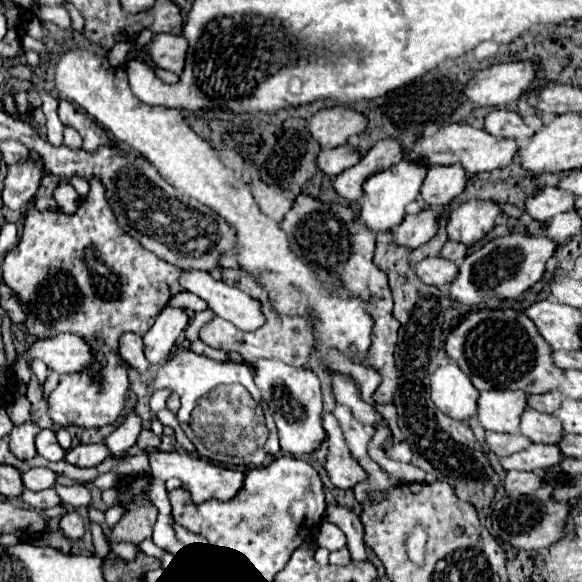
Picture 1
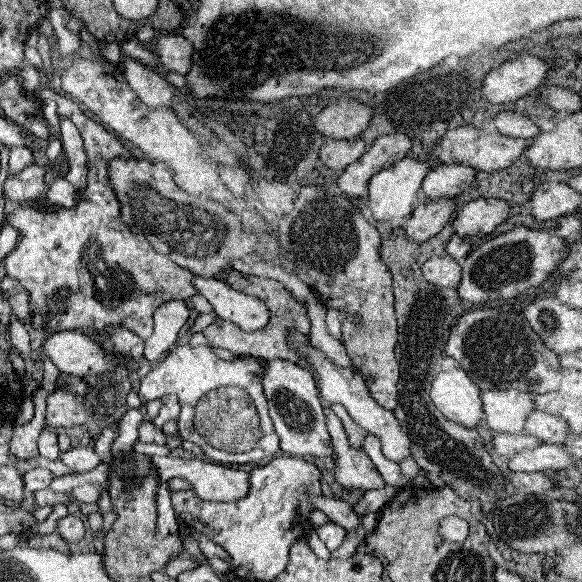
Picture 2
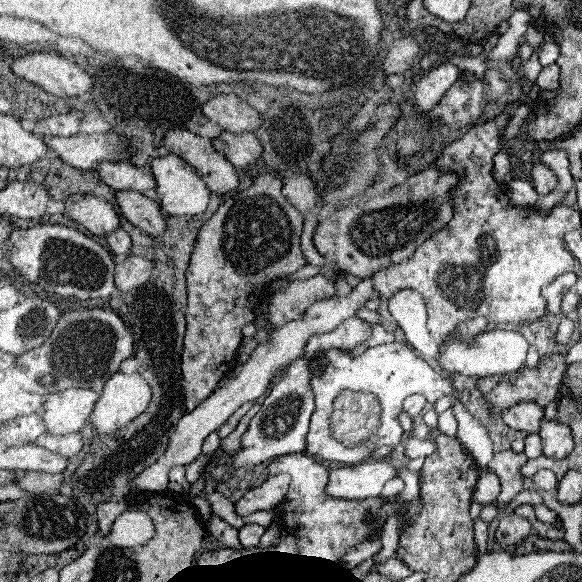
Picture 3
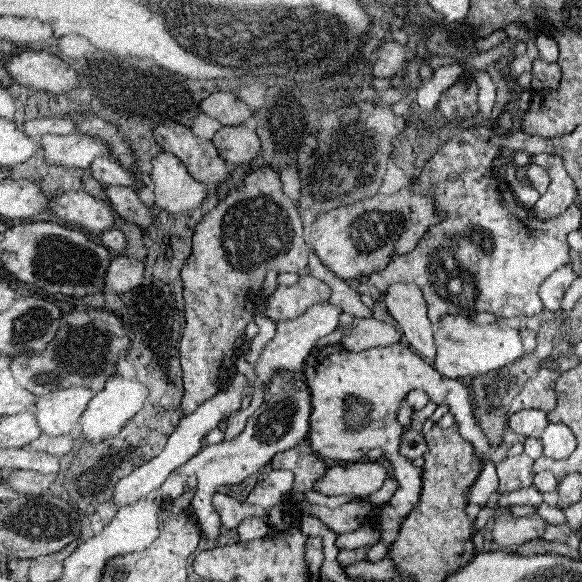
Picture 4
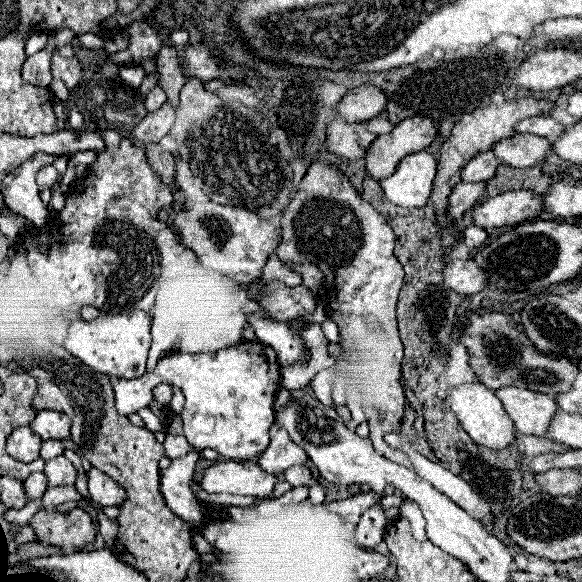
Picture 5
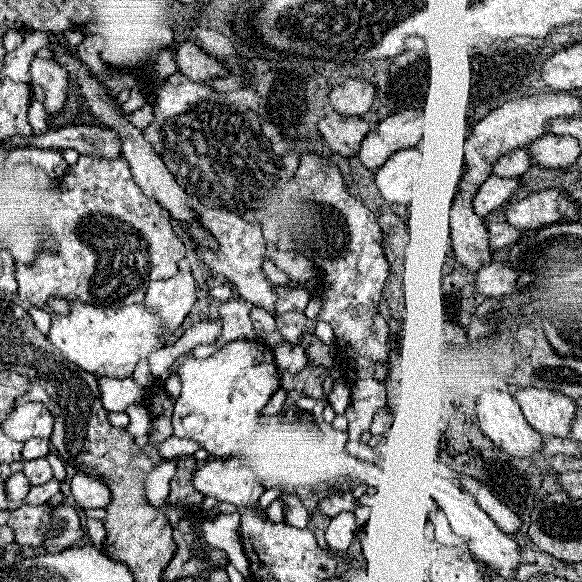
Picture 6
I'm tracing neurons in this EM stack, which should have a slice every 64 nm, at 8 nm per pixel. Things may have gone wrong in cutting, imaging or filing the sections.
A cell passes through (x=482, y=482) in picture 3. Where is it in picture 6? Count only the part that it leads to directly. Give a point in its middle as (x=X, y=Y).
(x=89, y=493)

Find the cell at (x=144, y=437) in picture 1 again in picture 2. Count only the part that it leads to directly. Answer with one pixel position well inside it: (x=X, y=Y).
(x=148, y=434)

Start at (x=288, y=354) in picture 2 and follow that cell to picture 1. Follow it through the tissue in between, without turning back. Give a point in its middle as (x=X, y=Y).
(x=289, y=339)

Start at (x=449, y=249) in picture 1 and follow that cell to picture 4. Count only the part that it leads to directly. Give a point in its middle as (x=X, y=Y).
(x=114, y=239)

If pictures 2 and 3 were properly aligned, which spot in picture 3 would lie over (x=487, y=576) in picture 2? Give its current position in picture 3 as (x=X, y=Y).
(x=94, y=576)

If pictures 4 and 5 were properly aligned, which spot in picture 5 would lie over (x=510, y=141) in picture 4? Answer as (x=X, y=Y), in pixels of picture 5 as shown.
(x=71, y=141)

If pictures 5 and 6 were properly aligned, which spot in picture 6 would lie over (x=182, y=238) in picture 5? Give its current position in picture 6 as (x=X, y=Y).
(x=167, y=237)

